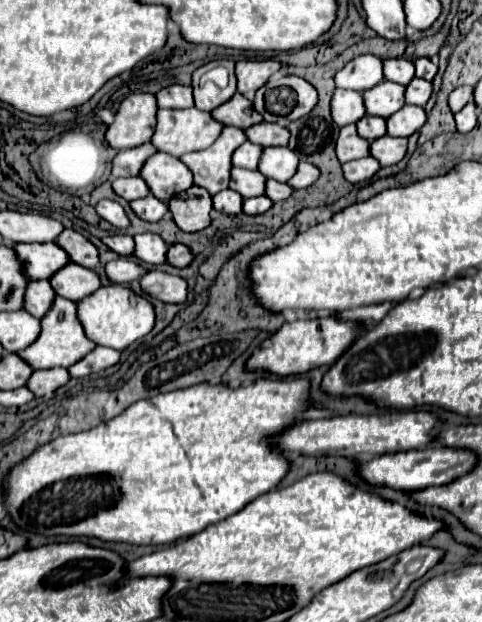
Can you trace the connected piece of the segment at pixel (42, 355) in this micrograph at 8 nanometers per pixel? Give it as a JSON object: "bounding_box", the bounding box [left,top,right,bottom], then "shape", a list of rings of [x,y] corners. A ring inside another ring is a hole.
{"bounding_box":[16,296,96,370],"shape":[[[56,296],[50,310],[40,318],[38,338],[32,342],[32,346],[18,350],[16,354],[20,358],[24,358],[24,362],[32,370],[44,370],[44,368],[56,368],[56,366],[68,368],[68,366],[76,364],[80,358],[84,358],[84,354],[88,354],[88,350],[94,350],[94,348],[96,348],[96,344],[88,342],[88,338],[84,338],[84,330],[82,330],[80,322],[76,322],[74,302]]]}

